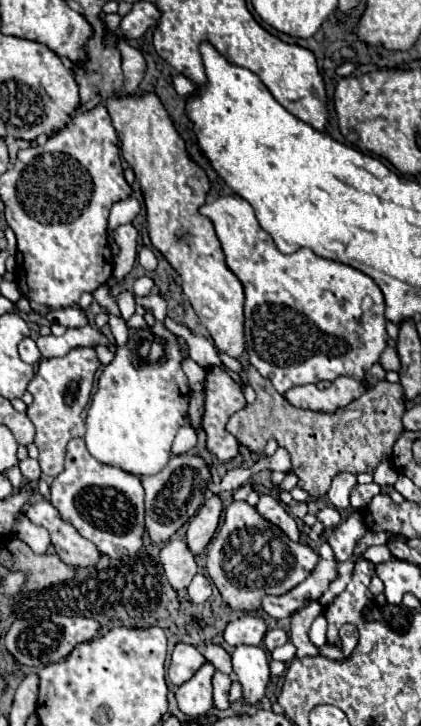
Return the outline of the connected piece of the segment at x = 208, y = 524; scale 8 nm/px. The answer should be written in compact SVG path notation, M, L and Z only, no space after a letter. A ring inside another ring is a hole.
M219 499L205 501L203 507L195 513L195 517L189 521L185 541L187 541L193 555L203 553L203 549L211 541L211 537L217 529L217 523L219 523L219 515L221 515L221 501Z

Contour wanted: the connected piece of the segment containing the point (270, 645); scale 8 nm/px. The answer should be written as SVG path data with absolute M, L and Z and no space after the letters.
M271 629L271 631L265 633L263 641L265 641L265 647L269 651L273 651L277 645L285 645L289 641L289 637L287 637L287 633L283 629Z

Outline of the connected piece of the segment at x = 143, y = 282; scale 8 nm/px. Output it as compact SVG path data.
M139 277L139 279L135 279L133 291L135 291L135 295L145 297L145 295L149 295L151 287L153 287L153 279L151 279L151 277Z

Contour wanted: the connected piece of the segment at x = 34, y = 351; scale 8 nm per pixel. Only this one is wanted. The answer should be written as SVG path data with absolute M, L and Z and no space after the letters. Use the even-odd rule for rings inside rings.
M25 337L21 343L19 343L19 357L25 361L25 363L37 363L41 359L41 353L35 345L35 341L31 337Z

